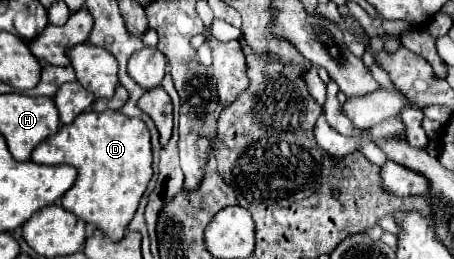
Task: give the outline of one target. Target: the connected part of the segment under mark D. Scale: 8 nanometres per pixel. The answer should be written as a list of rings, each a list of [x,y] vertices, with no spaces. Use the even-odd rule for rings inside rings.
[[[84,111],[80,113],[74,123],[62,125],[60,131],[46,141],[40,143],[40,147],[34,149],[32,161],[40,165],[72,165],[78,171],[78,179],[68,193],[62,197],[64,209],[76,213],[82,221],[98,225],[98,229],[104,231],[106,237],[112,241],[120,241],[128,229],[128,223],[132,221],[140,199],[148,187],[148,181],[152,179],[152,147],[150,147],[150,131],[146,123],[138,117],[128,117],[120,111]]]

